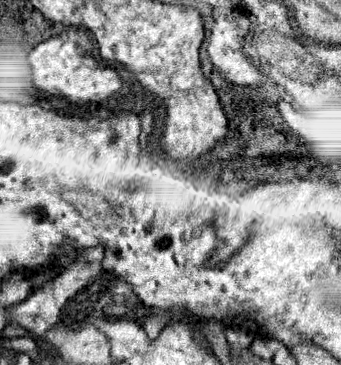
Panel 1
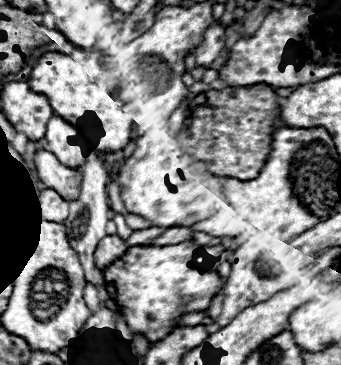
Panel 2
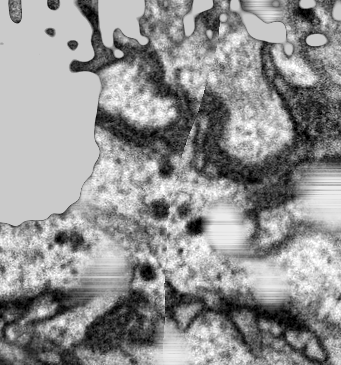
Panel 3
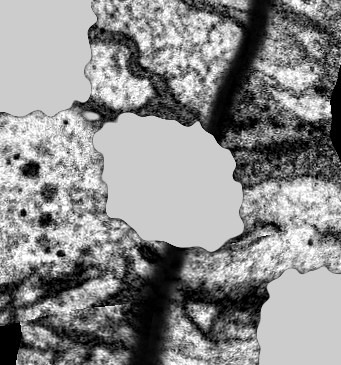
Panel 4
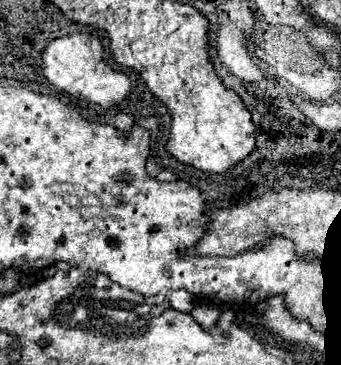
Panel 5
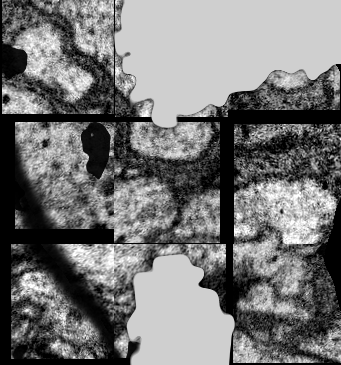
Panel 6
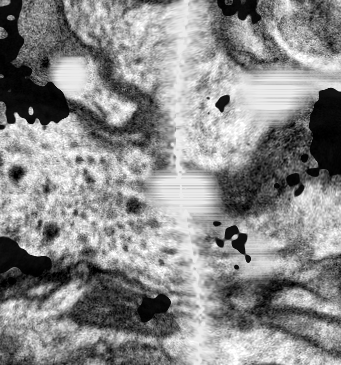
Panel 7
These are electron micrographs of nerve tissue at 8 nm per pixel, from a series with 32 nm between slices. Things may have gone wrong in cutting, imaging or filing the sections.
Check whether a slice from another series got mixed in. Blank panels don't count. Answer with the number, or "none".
2

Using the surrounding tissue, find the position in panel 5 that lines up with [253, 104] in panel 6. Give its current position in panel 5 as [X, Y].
[290, 137]

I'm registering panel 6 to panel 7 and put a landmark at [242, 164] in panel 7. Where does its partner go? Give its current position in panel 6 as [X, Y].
[199, 158]

